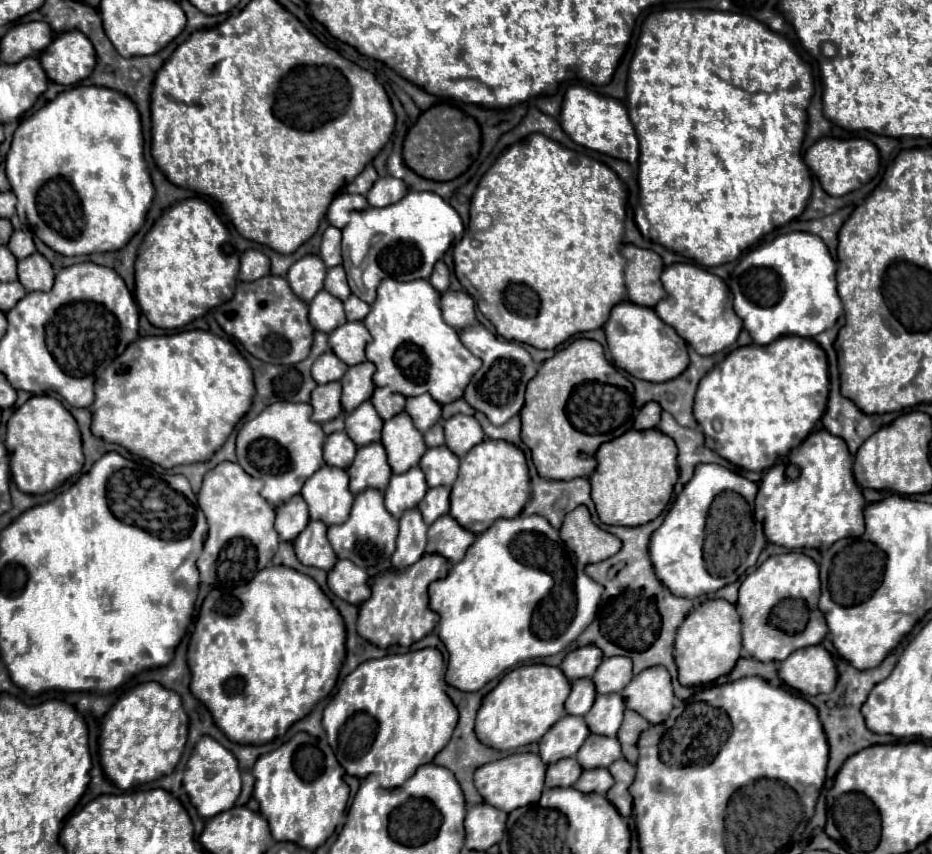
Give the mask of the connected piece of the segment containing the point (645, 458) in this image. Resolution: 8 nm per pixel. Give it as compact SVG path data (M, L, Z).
M657 428L629 430L597 450L597 468L591 474L591 496L603 524L641 526L655 520L667 506L679 478L677 446Z

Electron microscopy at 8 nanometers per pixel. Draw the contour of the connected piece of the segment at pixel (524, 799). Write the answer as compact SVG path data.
M521 752L521 754L509 754L501 760L483 764L475 770L475 788L483 796L483 800L499 810L515 810L519 806L527 806L531 802L539 802L539 794L543 792L543 780L545 780L547 764L539 758L539 754Z

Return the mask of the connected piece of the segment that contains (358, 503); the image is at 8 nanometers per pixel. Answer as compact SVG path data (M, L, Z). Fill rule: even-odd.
M367 488L361 494L357 494L347 522L333 524L327 530L327 538L337 558L347 558L363 568L389 560L397 548L395 544L397 534L399 534L399 520L387 512L387 508L383 506L383 494L377 488Z

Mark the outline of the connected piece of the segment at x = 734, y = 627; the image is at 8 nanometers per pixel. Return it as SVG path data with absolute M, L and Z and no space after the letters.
M709 598L695 608L677 630L675 636L675 664L679 668L679 682L683 686L709 684L723 674L729 674L741 652L741 620L733 604L721 598Z

